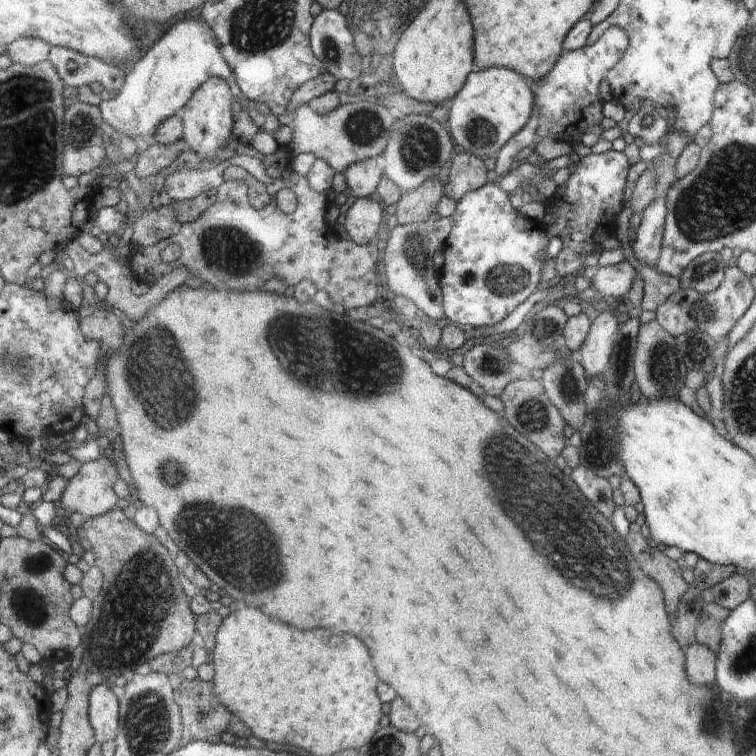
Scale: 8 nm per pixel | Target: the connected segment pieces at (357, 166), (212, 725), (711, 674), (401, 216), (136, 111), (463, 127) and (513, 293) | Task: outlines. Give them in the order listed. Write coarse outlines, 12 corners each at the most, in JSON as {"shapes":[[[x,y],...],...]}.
{"shapes":[[[377,159],[351,164],[344,172],[347,188],[369,198],[380,182]],[[196,677],[176,692],[184,746],[219,743],[232,714],[213,682]],[[697,641],[684,648],[692,684],[715,684],[717,653]],[[439,177],[404,192],[396,222],[432,218],[443,195]],[[174,26],[102,104],[136,140],[233,78],[219,34]],[[504,67],[472,72],[446,127],[484,159],[532,116],[528,79]],[[495,183],[454,210],[445,318],[494,326],[538,286],[548,237]]]}

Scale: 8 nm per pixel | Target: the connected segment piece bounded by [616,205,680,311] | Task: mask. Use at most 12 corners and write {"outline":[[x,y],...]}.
{"outline":[[632,206],[620,216],[625,264],[644,281],[640,311],[656,311],[680,288],[679,279],[636,260],[628,233]]}

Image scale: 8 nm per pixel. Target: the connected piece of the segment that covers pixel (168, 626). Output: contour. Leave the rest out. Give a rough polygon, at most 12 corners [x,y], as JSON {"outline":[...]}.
{"outline":[[126,512],[89,517],[106,584],[81,647],[112,683],[192,644],[168,548]]}

